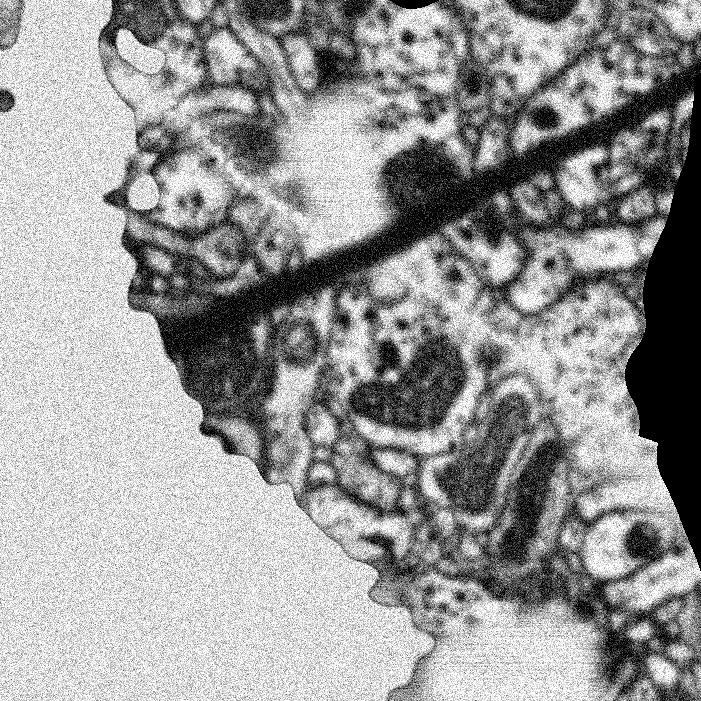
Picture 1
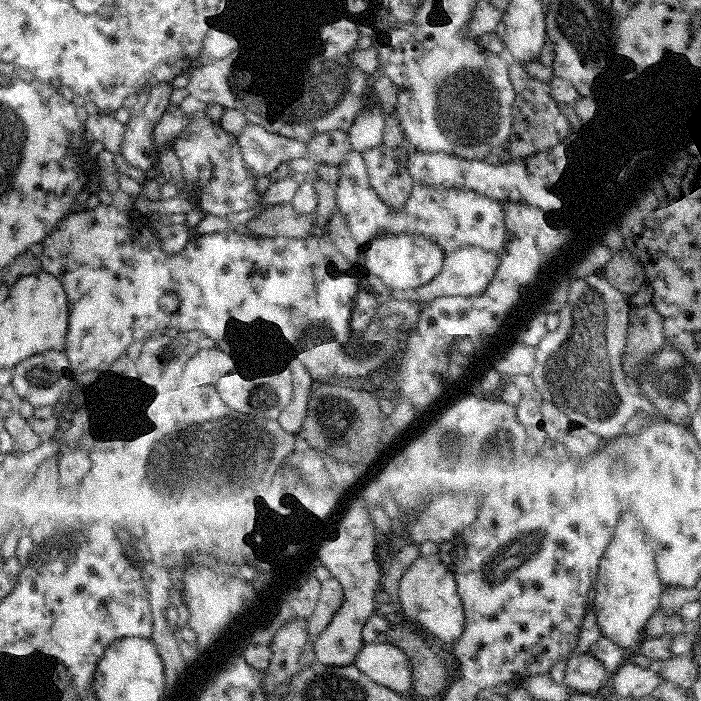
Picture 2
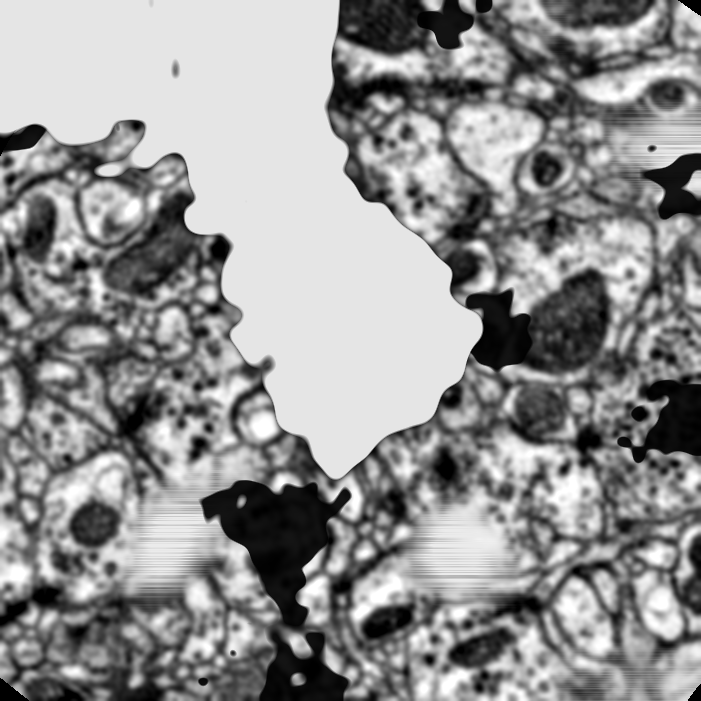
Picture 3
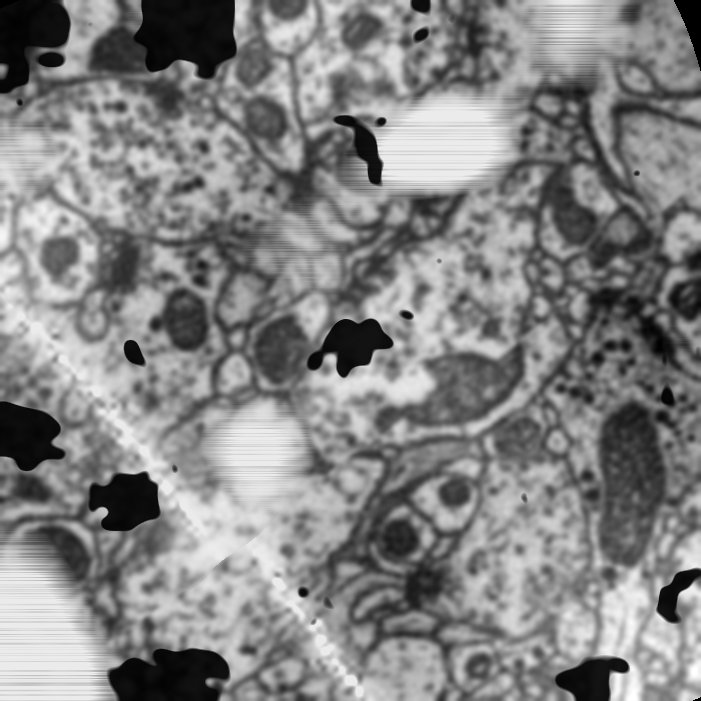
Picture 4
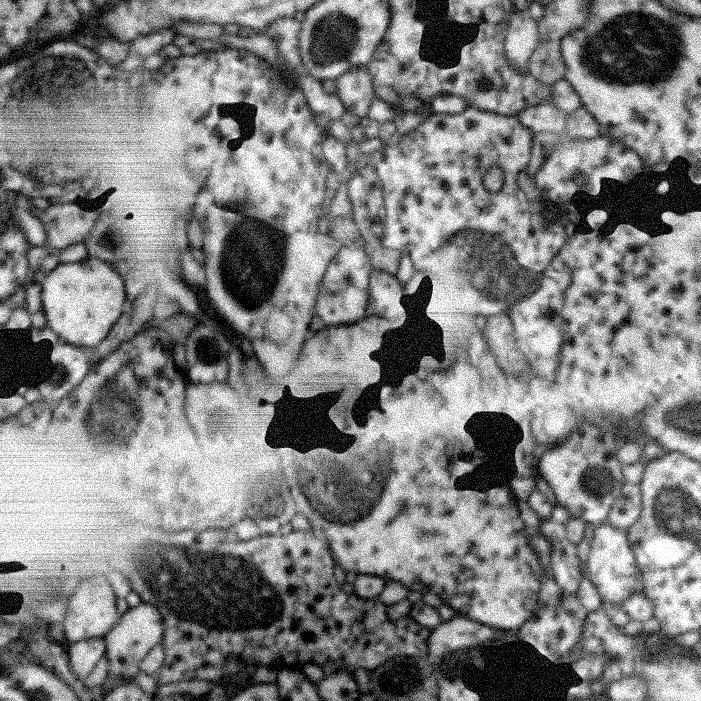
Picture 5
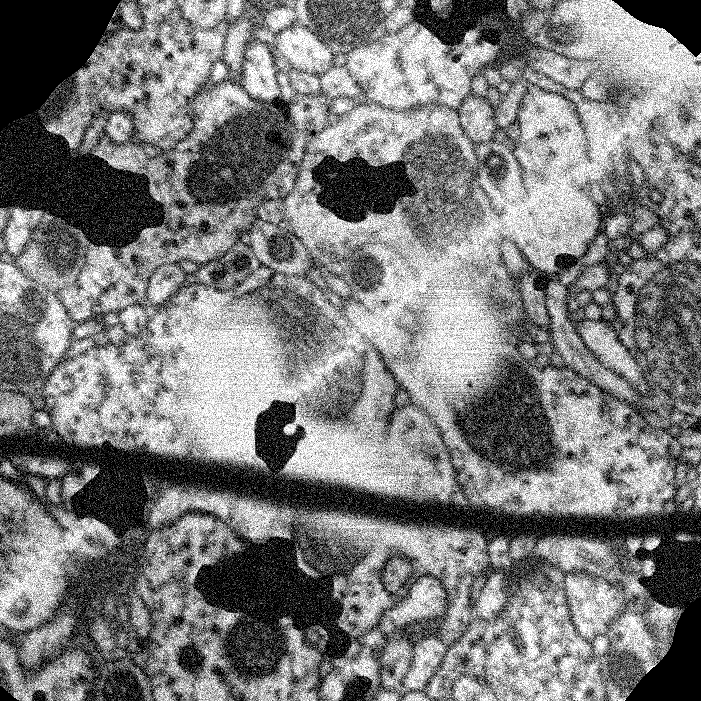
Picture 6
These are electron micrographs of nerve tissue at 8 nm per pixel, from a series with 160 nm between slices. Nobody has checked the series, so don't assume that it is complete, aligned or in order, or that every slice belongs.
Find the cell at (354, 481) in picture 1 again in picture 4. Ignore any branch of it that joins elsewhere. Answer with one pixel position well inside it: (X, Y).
(293, 280)

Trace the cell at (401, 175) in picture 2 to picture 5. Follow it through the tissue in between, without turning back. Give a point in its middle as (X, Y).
(356, 88)

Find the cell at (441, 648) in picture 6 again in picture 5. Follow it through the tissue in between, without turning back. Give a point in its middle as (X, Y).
(541, 119)

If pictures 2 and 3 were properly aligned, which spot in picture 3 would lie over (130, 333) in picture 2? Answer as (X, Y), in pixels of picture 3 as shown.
(455, 226)

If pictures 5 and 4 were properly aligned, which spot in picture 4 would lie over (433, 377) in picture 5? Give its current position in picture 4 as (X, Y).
(313, 338)

